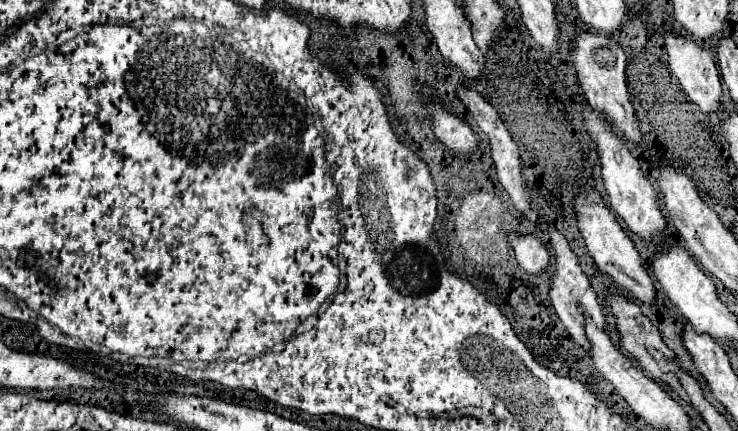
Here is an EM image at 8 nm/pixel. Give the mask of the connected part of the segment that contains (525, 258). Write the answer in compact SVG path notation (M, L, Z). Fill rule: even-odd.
M508 236L520 268L530 276L540 276L550 270L550 254L540 238L534 236Z

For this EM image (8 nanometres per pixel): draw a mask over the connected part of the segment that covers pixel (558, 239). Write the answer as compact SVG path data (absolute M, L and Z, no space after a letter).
M550 228L550 242L552 242L554 252L556 252L556 266L554 266L554 272L552 272L550 300L552 300L554 308L556 308L558 318L562 320L562 324L566 326L566 330L570 332L570 338L590 352L592 344L588 344L588 336L584 334L584 324L590 318L596 326L600 326L600 328L606 330L606 326L608 326L606 324L606 316L602 314L602 306L600 306L600 302L596 298L596 292L594 292L590 280L584 276L584 272L582 272L582 268L578 264L576 254L568 246L568 240L558 230Z

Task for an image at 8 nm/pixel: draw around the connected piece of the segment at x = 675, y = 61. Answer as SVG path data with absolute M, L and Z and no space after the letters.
M666 34L666 48L668 48L668 60L670 60L670 70L682 84L684 92L690 96L694 104L700 106L700 110L706 116L718 116L722 112L722 82L718 76L718 68L712 60L712 56L694 40L678 38L674 34Z

